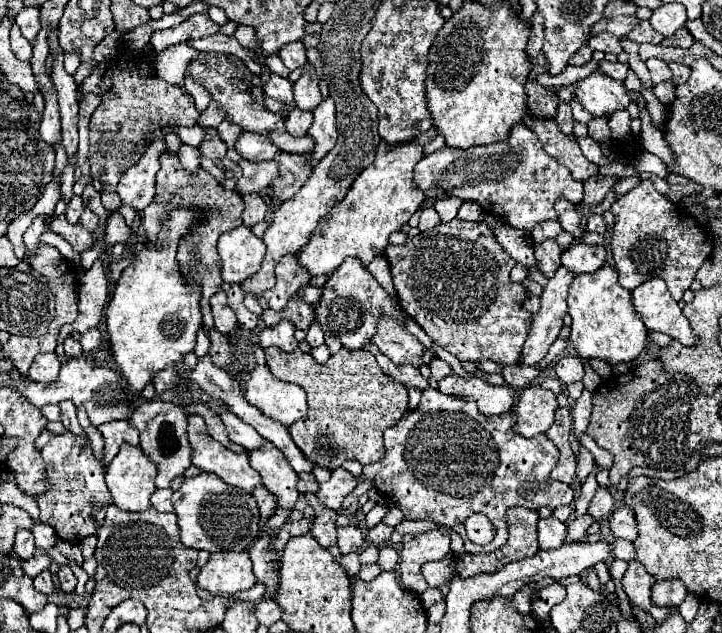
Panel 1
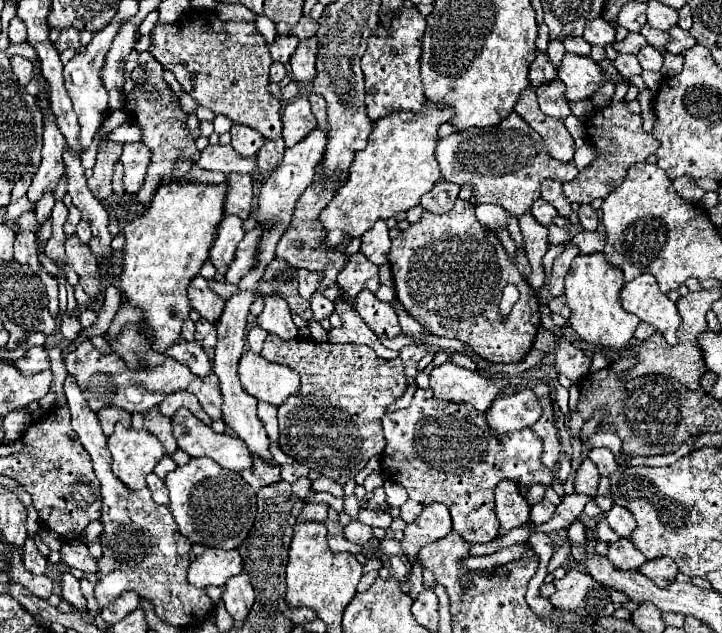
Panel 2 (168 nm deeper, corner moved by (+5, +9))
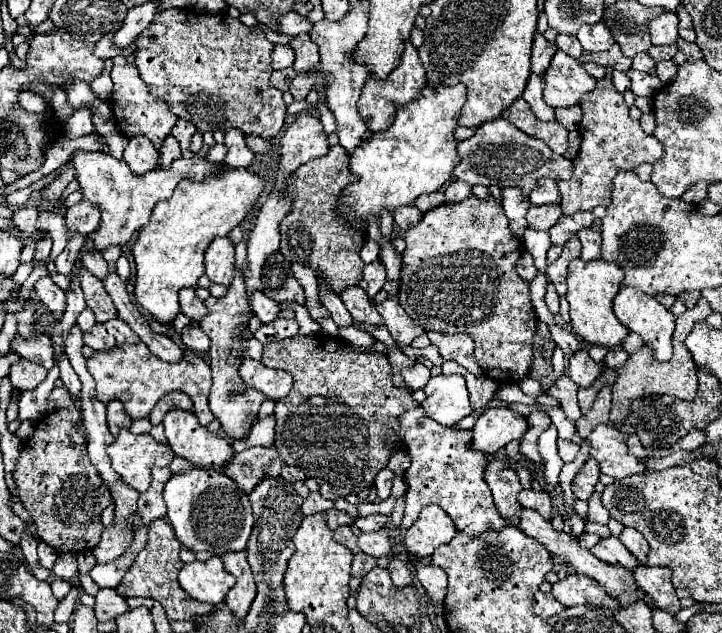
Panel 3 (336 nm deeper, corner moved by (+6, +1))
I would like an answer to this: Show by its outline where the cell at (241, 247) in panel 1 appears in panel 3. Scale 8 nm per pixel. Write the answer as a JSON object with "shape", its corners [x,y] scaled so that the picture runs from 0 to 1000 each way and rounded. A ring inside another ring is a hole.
{"shape":[[[298,374],[295,384],[284,393],[284,422],[295,447],[320,450],[325,431],[325,387],[317,374]]]}

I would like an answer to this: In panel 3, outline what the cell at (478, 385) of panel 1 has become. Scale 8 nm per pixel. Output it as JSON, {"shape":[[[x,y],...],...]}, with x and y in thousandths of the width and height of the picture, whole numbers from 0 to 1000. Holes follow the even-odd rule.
{"shape":[[[639,592],[597,596],[586,618],[591,627],[583,637],[583,643],[597,662],[602,662],[611,671],[627,675],[641,659],[655,652],[650,640],[650,618]]]}

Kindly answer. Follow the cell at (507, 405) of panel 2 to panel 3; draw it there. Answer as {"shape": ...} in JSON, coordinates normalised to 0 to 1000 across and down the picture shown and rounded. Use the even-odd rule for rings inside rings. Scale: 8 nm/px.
{"shape":[[[675,646],[669,649],[655,675],[652,709],[683,719],[697,709],[705,697],[722,694],[730,681],[730,662],[708,646]]]}

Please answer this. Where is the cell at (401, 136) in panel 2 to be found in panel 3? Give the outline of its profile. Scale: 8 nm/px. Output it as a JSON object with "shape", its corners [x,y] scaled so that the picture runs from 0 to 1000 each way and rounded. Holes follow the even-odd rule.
{"shape":[[[589,134],[580,156],[553,169],[544,197],[536,207],[517,210],[517,216],[503,223],[486,245],[483,264],[486,273],[497,276],[497,286],[475,302],[470,340],[489,359],[503,359],[514,340],[528,343],[533,327],[544,336],[555,324],[572,324],[580,308],[608,302],[622,289],[630,261],[639,254],[633,242],[630,201],[641,166],[641,134]]]}

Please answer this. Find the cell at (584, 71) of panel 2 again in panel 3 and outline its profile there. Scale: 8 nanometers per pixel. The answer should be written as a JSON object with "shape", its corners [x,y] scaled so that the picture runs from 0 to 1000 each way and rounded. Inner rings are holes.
{"shape":[[[771,81],[752,115],[755,144],[752,156],[763,169],[791,169],[799,166],[802,156],[824,141],[824,125],[807,109],[802,96]]]}

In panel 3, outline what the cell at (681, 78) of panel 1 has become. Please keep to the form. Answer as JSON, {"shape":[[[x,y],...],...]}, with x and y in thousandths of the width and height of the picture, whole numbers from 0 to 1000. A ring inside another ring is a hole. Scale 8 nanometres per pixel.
{"shape":[[[916,96],[916,100],[907,106],[907,112],[910,112],[910,122],[913,122],[918,131],[929,131],[929,128],[935,125],[935,118],[938,118],[938,103],[935,103],[932,96]]]}

